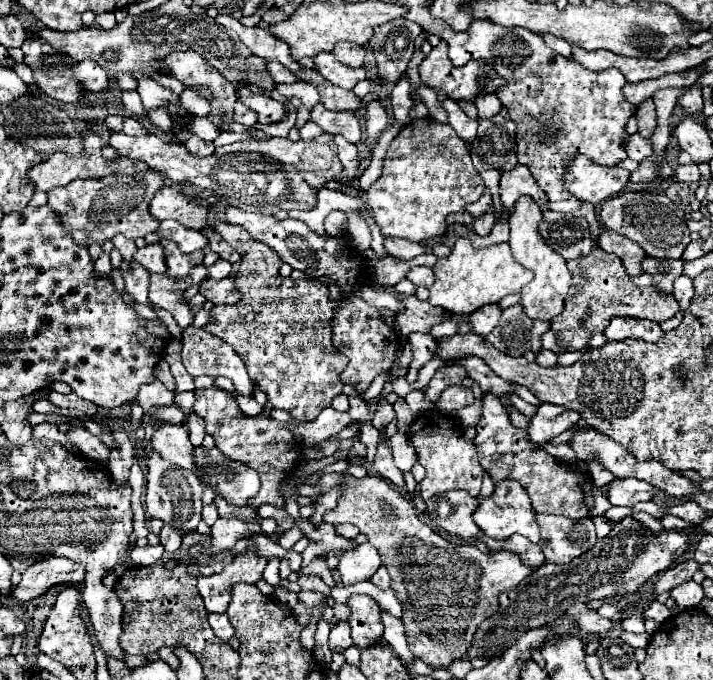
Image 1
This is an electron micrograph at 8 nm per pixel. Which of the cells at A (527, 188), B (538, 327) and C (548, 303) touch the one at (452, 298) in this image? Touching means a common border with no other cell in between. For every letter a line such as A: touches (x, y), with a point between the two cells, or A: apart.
A: apart
B: apart
C: touches (521, 264)

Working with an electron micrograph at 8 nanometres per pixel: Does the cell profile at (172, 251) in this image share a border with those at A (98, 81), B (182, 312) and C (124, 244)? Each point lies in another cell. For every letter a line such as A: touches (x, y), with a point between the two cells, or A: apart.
A: apart
B: touches (186, 275)
C: apart

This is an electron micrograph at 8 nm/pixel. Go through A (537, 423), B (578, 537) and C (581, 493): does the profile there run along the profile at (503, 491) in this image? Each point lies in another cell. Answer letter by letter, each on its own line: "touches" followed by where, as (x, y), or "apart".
A: apart
B: touches (539, 528)
C: touches (522, 488)

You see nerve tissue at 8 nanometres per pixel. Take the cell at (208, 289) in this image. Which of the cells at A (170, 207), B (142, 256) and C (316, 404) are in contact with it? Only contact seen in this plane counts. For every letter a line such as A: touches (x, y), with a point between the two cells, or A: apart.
A: apart
B: apart
C: touches (238, 290)

